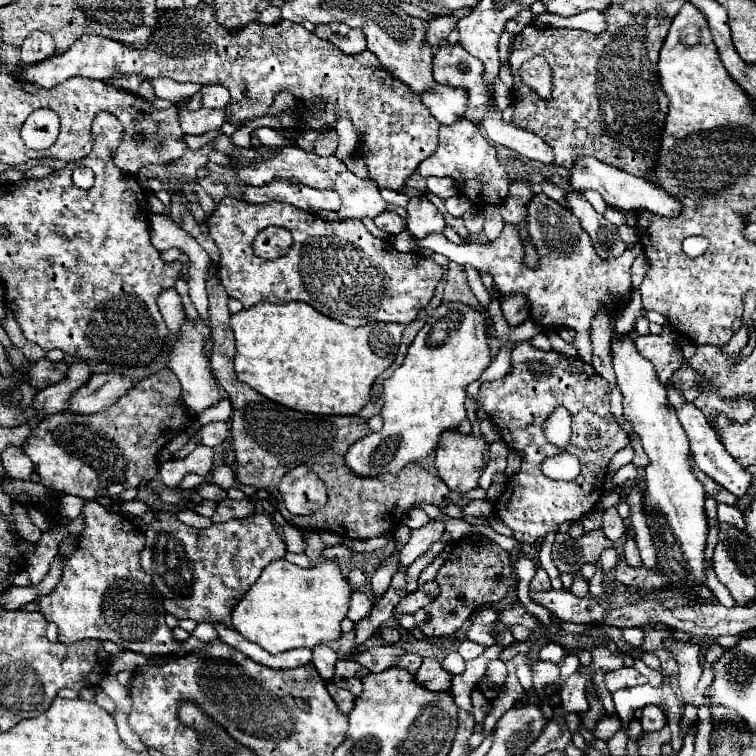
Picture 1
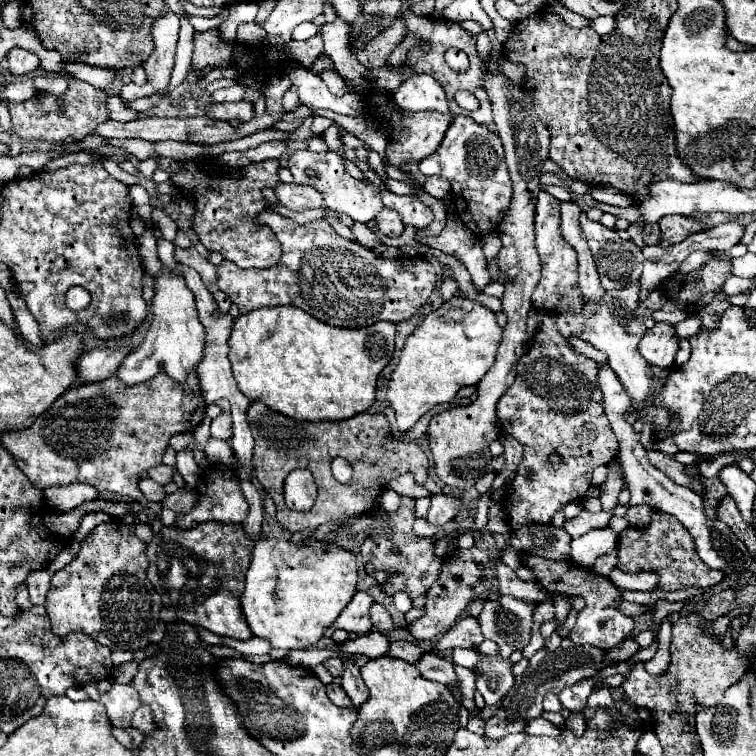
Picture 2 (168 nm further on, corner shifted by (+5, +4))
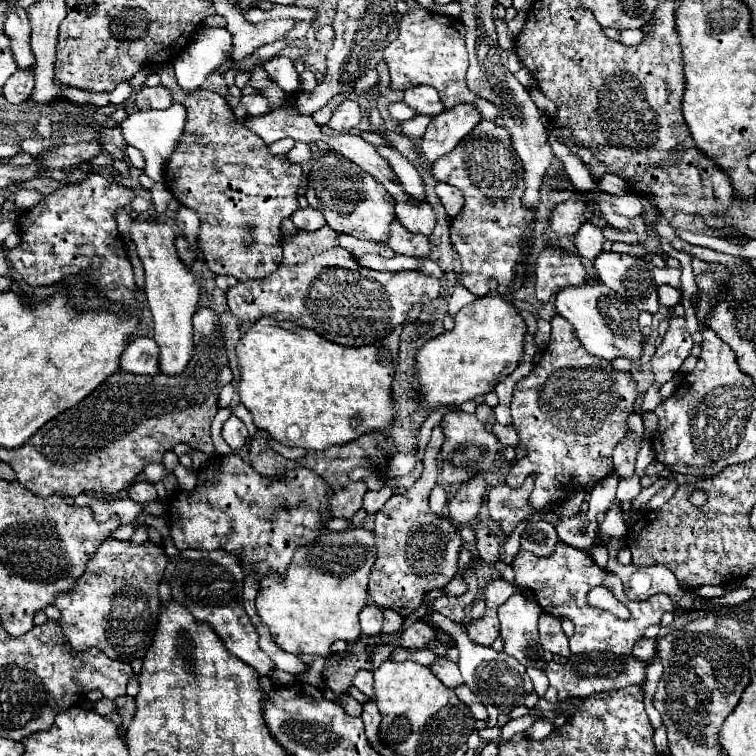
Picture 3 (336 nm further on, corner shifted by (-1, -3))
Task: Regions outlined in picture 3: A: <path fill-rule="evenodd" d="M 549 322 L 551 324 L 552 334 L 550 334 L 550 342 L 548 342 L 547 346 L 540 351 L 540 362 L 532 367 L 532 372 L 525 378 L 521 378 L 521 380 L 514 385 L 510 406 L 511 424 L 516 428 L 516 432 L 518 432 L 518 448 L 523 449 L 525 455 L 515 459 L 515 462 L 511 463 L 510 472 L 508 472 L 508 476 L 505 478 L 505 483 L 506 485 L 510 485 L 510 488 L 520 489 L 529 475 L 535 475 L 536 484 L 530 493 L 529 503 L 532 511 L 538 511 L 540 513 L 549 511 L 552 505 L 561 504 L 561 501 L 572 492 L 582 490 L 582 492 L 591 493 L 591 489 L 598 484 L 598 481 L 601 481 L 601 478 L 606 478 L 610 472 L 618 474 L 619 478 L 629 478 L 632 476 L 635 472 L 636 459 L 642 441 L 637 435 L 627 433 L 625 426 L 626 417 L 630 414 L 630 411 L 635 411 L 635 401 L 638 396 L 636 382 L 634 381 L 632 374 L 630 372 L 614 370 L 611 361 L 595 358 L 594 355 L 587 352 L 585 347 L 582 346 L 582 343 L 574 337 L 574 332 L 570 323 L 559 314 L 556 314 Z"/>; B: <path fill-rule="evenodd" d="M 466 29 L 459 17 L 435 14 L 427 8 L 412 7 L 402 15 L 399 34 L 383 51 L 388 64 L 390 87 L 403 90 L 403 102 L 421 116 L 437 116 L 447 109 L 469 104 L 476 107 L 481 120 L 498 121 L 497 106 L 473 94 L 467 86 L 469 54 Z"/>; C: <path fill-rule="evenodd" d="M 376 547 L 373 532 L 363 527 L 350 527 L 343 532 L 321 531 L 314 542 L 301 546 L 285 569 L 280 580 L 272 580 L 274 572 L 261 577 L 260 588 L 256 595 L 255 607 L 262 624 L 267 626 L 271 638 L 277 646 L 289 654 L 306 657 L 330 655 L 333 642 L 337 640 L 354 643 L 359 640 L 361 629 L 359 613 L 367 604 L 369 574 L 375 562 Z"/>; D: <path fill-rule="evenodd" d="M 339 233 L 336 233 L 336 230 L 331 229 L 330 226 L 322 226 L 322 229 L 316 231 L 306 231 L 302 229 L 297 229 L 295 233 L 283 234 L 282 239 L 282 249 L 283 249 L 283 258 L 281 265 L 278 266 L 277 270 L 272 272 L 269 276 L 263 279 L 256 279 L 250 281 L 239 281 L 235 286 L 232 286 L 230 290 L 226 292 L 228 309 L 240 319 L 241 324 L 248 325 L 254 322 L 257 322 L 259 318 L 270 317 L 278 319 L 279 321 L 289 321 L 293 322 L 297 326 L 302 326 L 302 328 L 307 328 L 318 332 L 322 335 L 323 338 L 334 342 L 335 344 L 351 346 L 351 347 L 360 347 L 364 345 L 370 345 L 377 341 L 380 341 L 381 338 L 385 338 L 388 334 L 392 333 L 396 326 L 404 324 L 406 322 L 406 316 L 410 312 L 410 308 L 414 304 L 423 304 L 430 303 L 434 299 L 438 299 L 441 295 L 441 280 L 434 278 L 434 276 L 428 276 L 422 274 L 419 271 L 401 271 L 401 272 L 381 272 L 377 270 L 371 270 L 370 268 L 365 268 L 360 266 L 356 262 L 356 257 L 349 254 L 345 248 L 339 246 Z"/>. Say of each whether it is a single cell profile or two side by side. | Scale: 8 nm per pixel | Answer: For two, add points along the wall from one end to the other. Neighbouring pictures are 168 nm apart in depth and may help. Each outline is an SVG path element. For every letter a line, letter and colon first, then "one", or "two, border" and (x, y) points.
A: two, border (626, 432), (612, 450), (613, 471)
B: two, border (403, 91), (410, 86), (418, 84), (430, 85), (436, 90), (441, 102), (447, 108)
C: one
D: one

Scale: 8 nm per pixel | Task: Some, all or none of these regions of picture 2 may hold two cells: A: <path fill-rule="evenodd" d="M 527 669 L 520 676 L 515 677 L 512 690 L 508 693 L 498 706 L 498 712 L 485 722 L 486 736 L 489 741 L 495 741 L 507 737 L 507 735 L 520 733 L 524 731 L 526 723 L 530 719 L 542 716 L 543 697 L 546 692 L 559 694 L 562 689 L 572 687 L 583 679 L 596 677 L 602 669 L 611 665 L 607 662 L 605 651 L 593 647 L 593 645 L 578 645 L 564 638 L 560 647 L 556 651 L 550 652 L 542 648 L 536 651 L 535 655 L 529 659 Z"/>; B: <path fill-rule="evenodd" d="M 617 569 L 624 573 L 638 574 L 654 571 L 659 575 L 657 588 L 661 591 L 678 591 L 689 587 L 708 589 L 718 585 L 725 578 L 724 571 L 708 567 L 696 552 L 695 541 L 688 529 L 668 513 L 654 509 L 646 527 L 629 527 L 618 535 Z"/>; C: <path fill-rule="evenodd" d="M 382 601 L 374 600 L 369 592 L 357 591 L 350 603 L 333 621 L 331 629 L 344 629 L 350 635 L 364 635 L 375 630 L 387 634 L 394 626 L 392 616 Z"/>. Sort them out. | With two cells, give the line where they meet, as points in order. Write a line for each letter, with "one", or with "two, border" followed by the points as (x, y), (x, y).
A: one
B: one
C: two, border (375, 600), (370, 605), (369, 611), (373, 629)

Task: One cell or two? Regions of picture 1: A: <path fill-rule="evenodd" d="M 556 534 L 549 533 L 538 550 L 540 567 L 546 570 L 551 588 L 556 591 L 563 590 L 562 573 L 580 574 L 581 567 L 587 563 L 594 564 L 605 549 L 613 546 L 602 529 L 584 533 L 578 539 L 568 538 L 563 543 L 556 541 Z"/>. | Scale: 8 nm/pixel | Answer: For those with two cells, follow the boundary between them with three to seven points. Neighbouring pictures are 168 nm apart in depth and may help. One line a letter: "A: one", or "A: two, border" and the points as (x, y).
A: two, border (555, 540), (551, 546), (552, 560), (561, 573)

